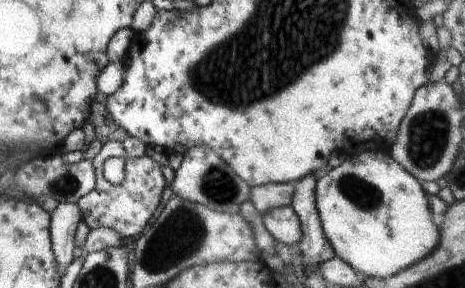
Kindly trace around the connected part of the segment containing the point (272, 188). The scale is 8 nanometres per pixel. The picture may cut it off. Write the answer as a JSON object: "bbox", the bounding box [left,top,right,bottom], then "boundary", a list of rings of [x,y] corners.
{"bbox":[250,183,294,217],"boundary":[[[267,183],[250,190],[250,201],[255,205],[260,217],[275,207],[291,204],[294,183]]]}

